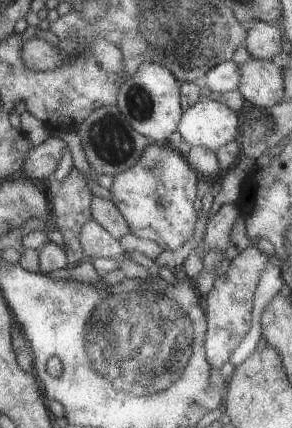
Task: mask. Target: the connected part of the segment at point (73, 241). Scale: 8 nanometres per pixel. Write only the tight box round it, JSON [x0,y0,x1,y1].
[49,170,93,266]

